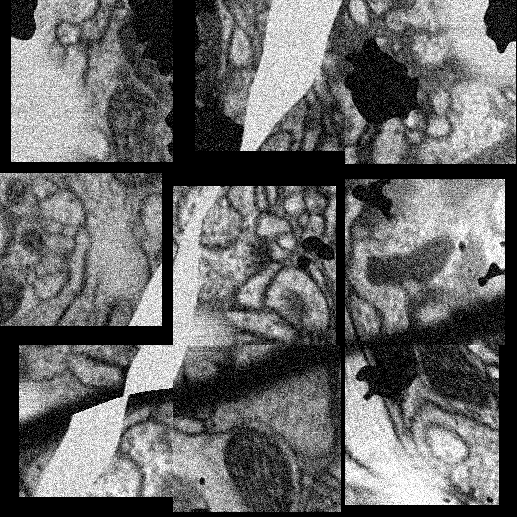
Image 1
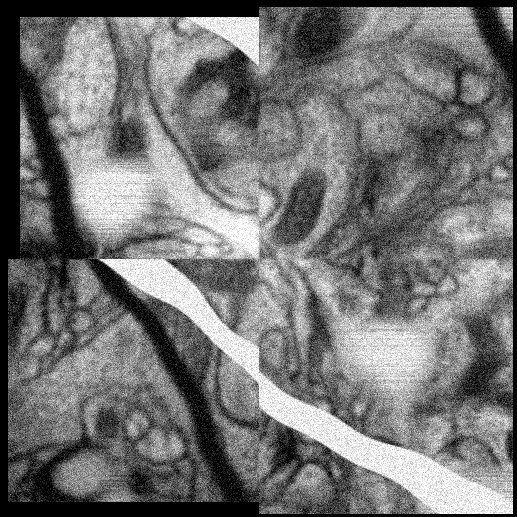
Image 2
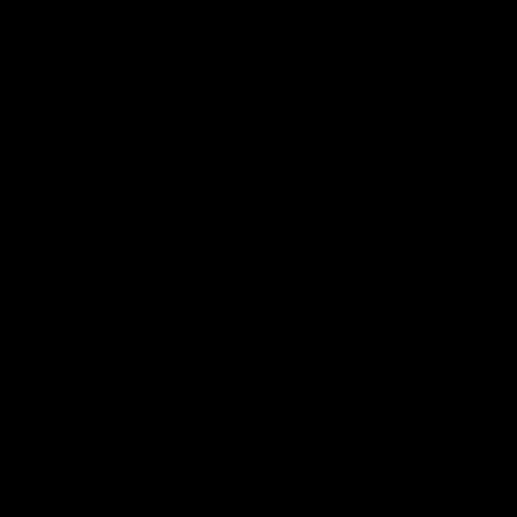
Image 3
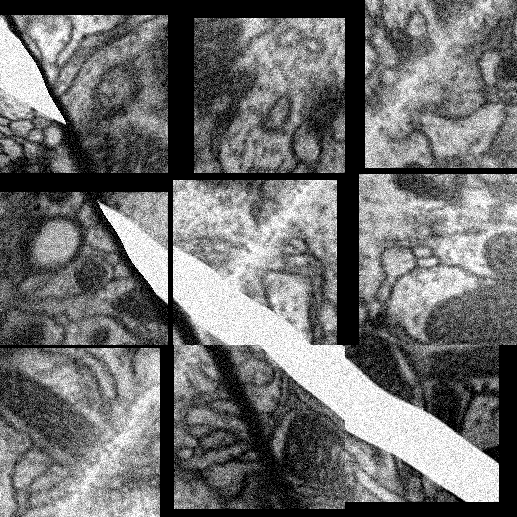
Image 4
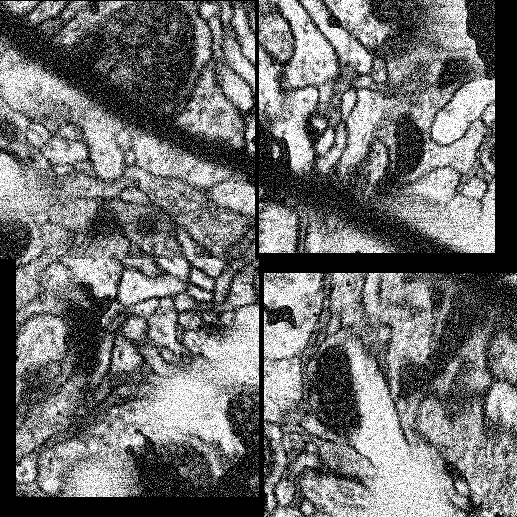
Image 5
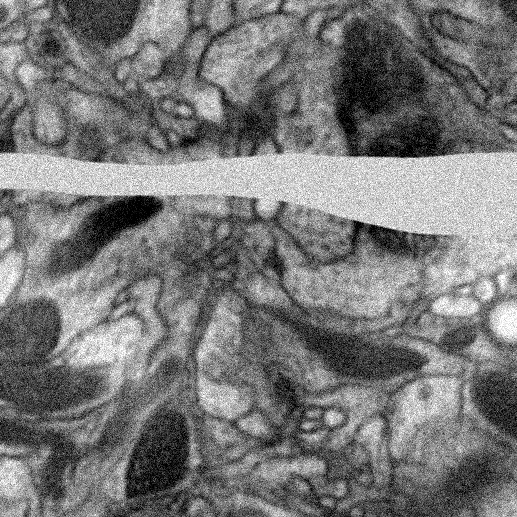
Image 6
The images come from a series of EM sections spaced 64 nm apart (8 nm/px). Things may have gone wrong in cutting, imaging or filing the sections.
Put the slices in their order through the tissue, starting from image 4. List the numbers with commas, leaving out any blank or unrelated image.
4, 6, 5, 2, 1

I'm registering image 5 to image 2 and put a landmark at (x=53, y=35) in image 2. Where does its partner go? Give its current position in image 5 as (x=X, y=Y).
(x=228, y=248)

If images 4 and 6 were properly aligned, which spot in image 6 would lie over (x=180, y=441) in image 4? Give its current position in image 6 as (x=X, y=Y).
(x=330, y=491)

